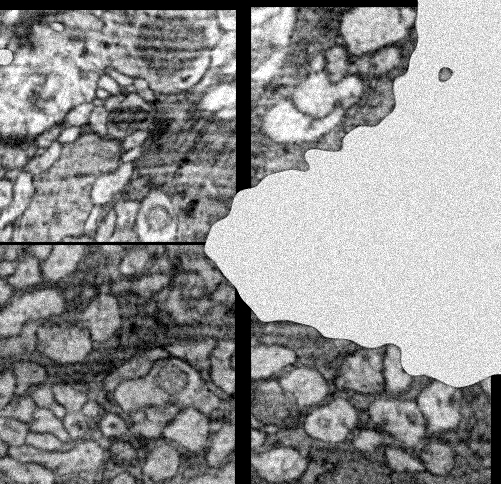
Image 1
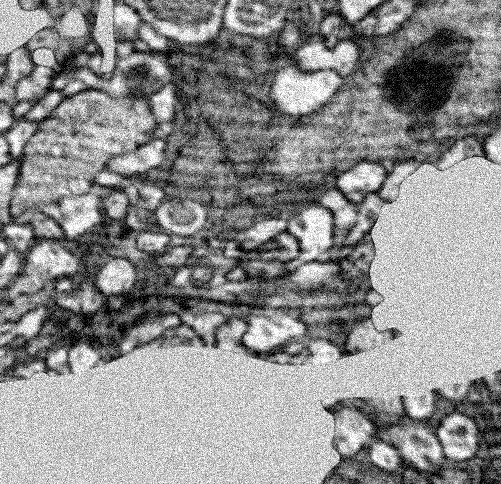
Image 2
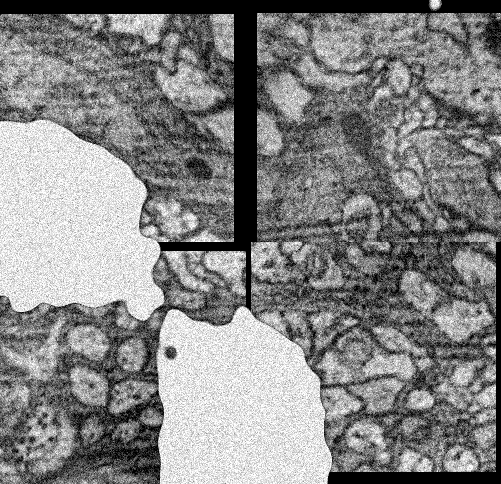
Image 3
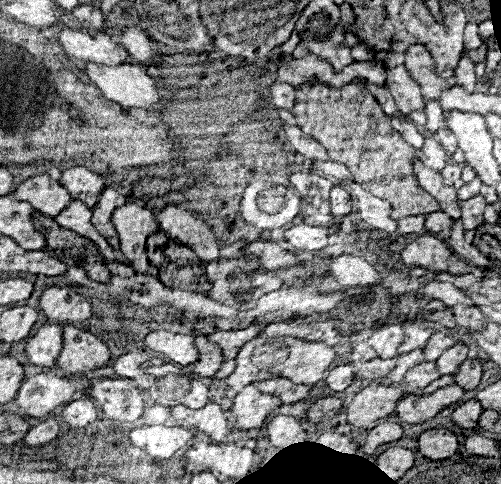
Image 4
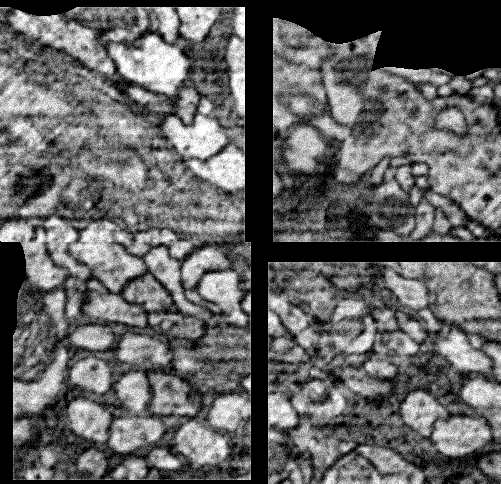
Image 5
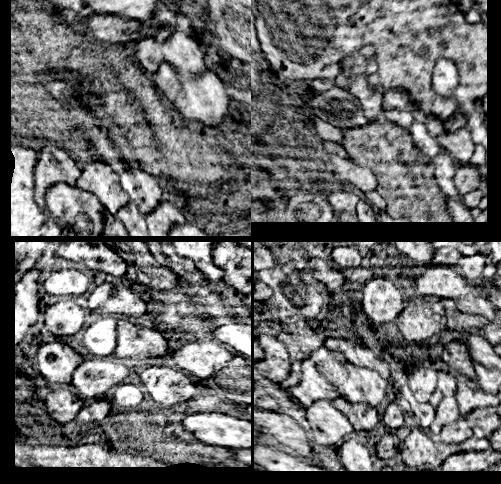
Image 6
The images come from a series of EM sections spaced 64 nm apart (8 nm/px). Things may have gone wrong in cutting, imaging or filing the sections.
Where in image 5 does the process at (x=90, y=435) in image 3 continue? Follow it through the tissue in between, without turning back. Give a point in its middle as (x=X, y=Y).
(x=92, y=464)

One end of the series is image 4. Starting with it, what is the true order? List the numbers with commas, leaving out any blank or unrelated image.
4, 2, 6, 1, 5, 3

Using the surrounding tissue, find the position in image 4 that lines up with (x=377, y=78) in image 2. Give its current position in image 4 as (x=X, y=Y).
(x=54, y=77)

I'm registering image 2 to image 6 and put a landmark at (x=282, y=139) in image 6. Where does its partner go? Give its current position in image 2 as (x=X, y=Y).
(x=204, y=137)

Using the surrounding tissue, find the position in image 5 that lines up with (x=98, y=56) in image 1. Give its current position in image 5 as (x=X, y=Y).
(x=430, y=136)

